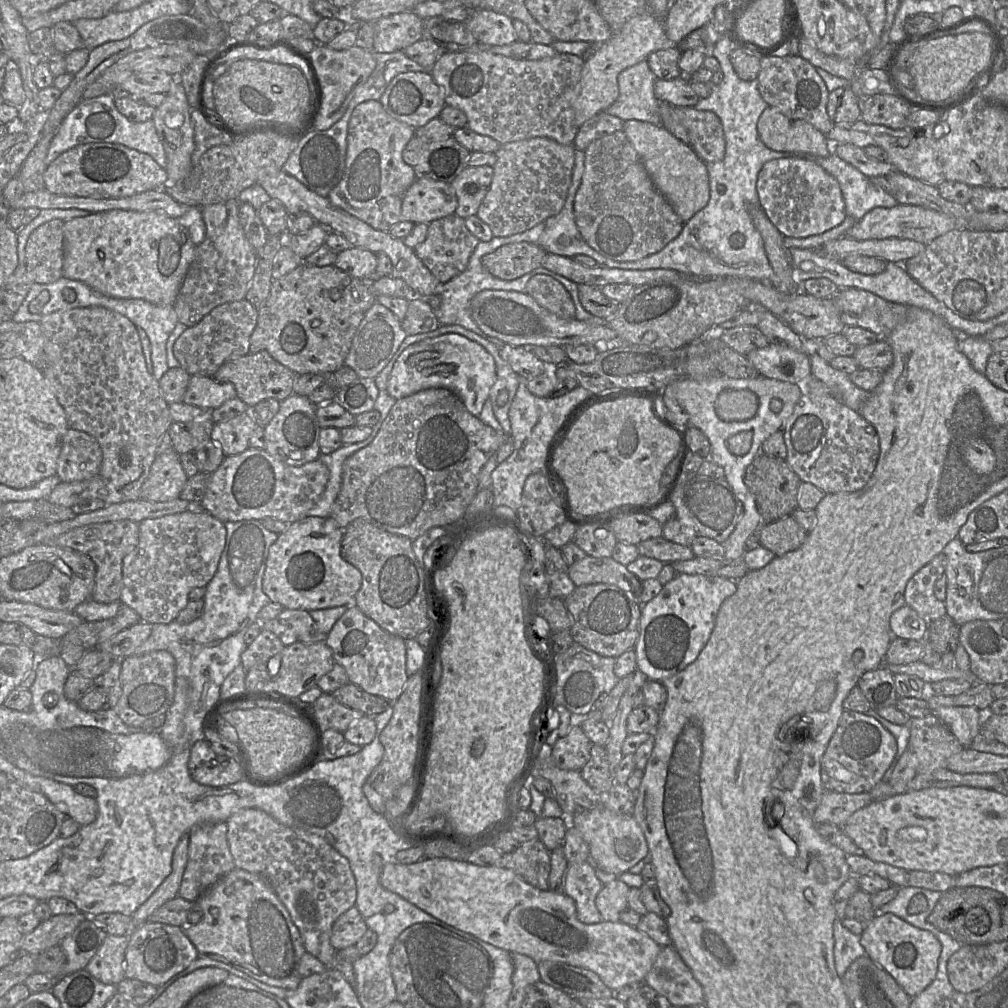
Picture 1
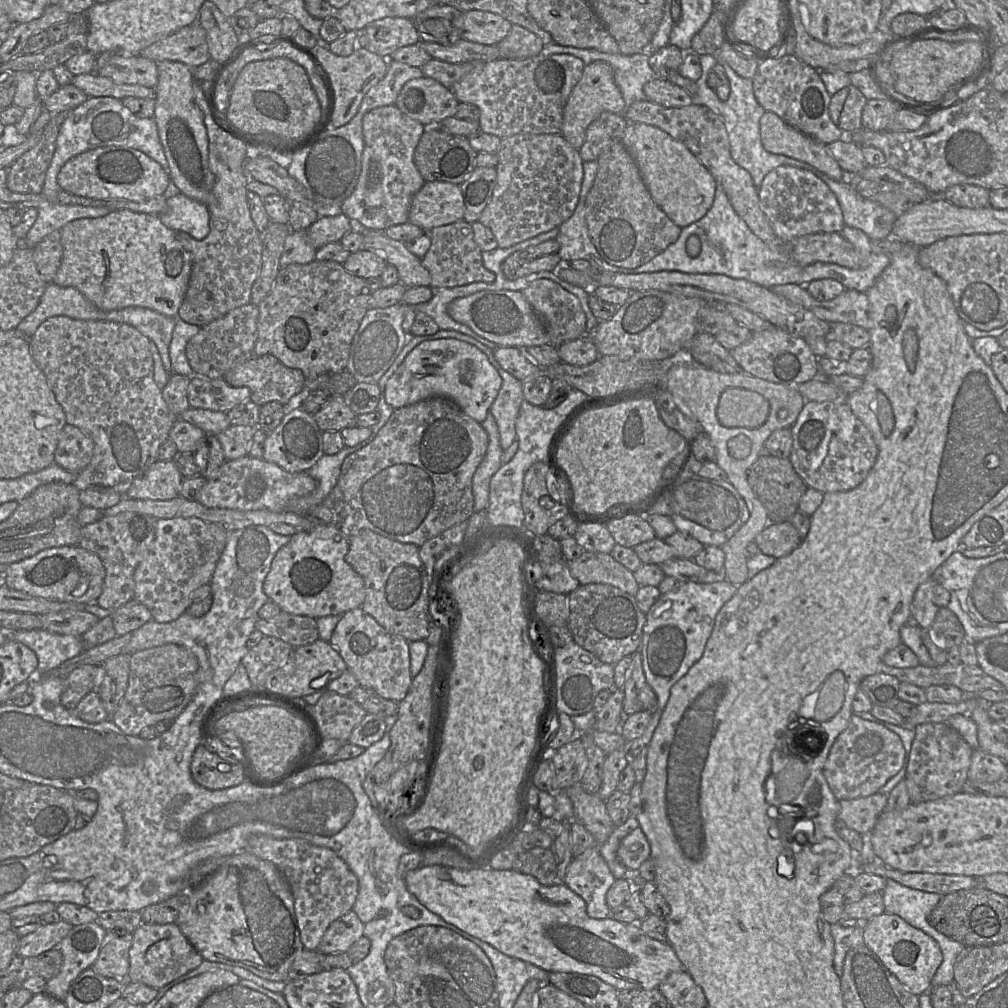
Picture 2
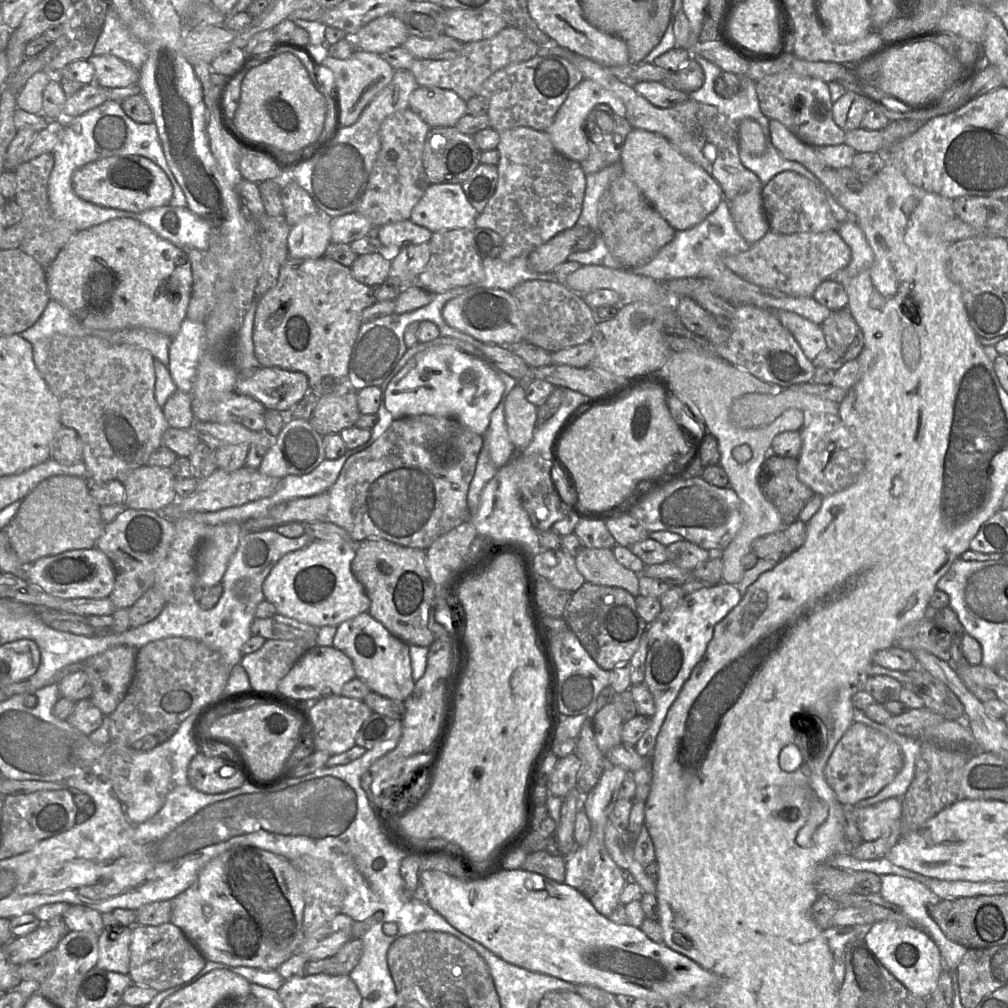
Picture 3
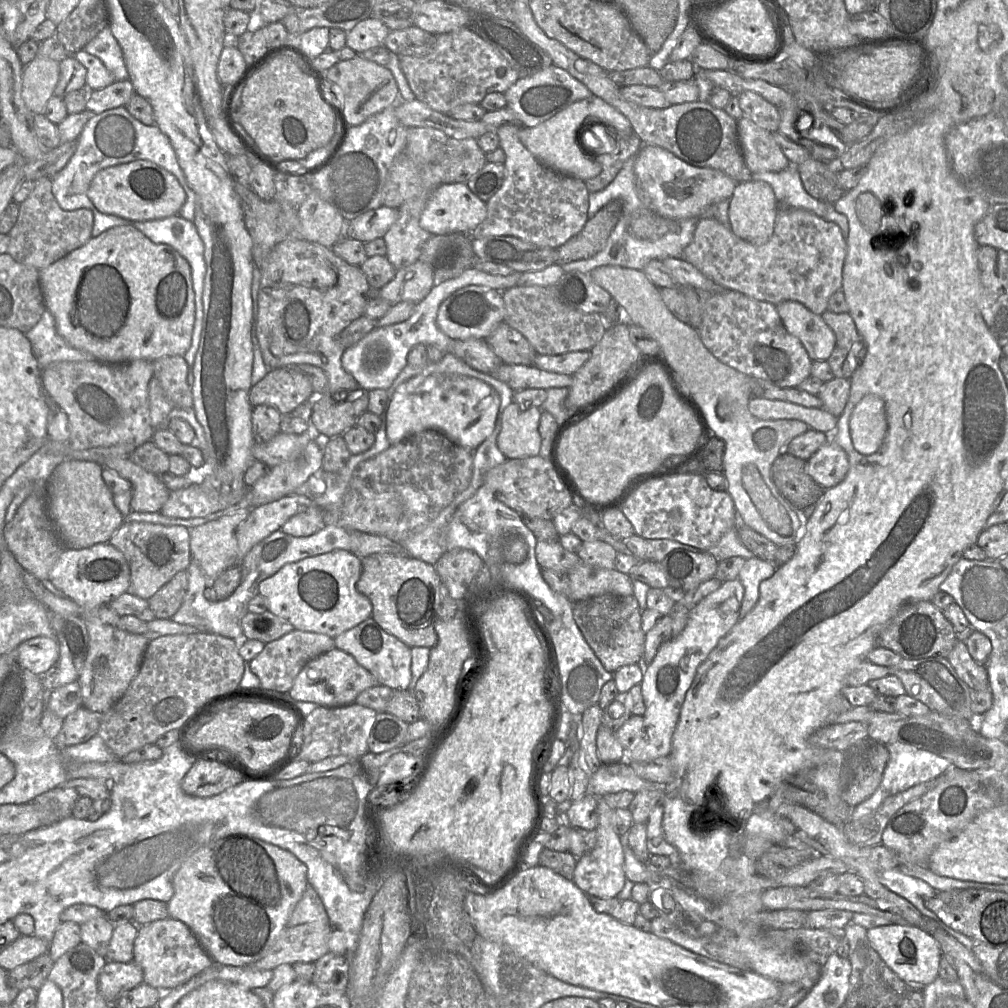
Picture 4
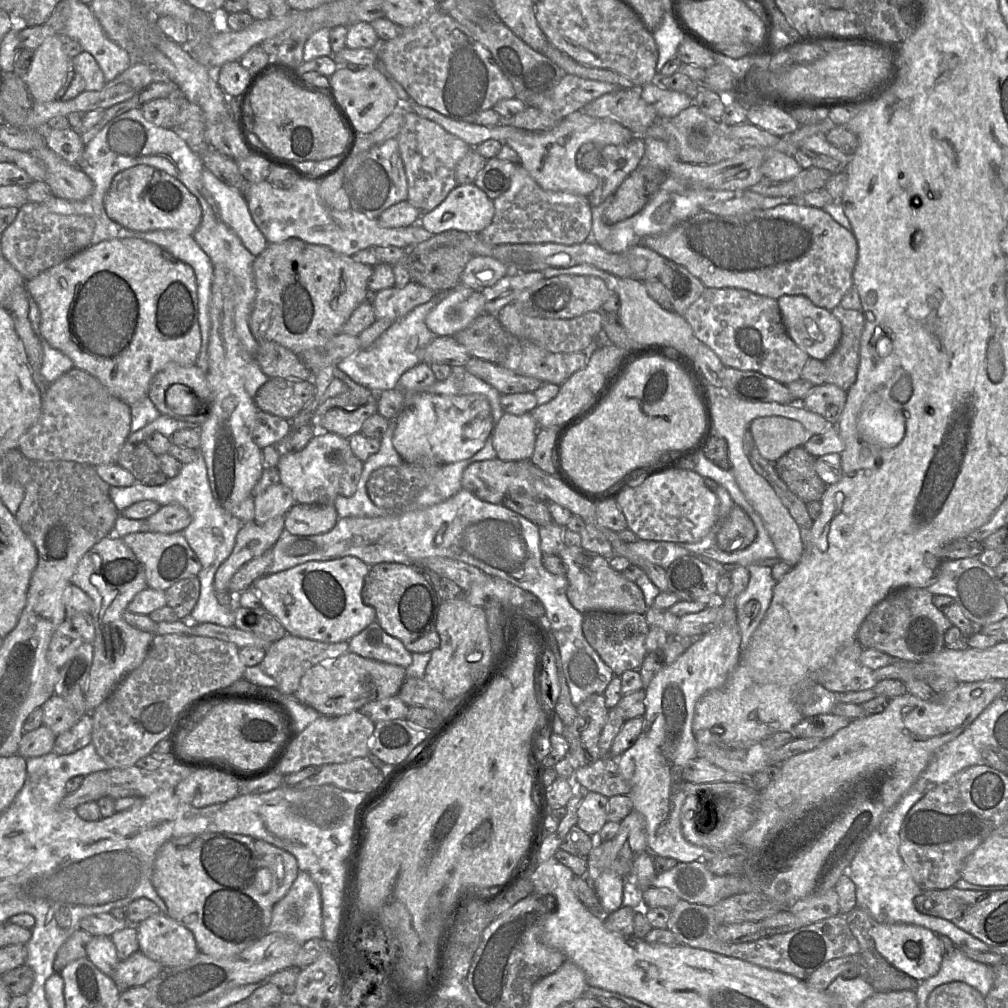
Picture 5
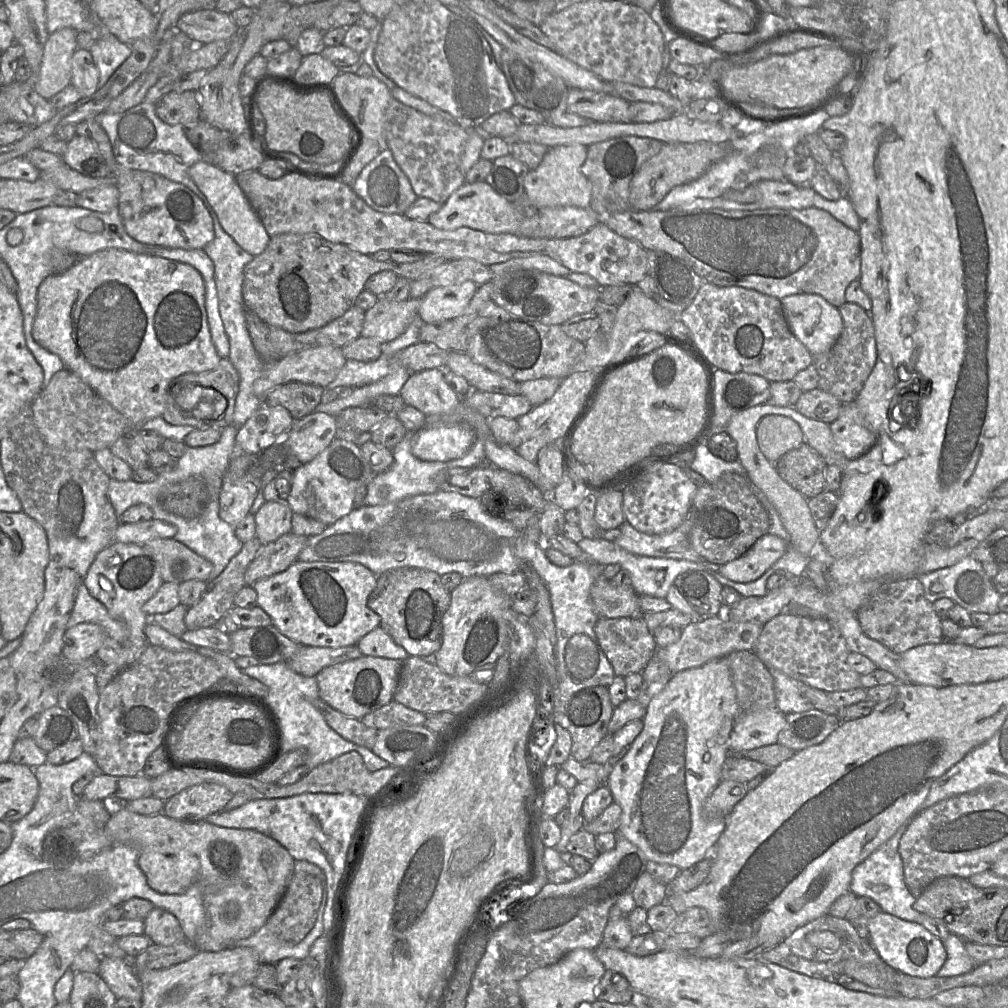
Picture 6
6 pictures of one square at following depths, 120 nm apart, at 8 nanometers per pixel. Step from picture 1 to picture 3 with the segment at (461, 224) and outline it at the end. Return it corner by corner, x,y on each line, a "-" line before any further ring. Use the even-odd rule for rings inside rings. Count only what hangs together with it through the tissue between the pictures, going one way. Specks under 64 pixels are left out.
472,228
432,232
429,246
429,261
415,283
429,293
446,292
484,279
483,259
475,251

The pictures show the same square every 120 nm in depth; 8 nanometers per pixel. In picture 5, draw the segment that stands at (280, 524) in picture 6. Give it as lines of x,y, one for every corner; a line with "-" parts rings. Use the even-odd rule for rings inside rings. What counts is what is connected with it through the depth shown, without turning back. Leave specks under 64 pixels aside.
279,483
257,495
254,501
254,521
262,524
276,516
285,516
295,504
290,488

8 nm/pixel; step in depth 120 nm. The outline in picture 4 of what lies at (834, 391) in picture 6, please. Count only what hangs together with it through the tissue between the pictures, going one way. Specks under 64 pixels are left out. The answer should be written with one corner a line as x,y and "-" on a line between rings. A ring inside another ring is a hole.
826,310
821,317
836,337
834,350
827,360
833,375
837,378
851,379
865,356
865,342
849,313

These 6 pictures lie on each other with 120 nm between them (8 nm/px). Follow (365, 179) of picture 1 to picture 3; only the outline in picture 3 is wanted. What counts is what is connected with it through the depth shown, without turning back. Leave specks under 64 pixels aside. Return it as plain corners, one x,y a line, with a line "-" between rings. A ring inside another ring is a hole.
410,108
388,116
379,129
380,150
373,163
366,191
357,211
375,227
410,218
412,209
430,185
422,155
429,125

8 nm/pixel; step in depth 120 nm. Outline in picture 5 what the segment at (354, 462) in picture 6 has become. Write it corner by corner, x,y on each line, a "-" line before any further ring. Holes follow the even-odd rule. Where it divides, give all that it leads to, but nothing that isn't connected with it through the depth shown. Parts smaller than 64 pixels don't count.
317,431
304,449
281,454
276,470
280,476
280,483
292,491
295,503
333,504
339,495
340,479
346,460
352,455
347,438

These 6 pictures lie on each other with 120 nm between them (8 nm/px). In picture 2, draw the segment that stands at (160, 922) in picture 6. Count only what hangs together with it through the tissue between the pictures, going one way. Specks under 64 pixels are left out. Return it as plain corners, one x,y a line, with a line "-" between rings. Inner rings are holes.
142,922
132,933
129,950
129,970
127,980
144,983
160,989
168,983
197,968
203,957
182,934
177,924
146,924

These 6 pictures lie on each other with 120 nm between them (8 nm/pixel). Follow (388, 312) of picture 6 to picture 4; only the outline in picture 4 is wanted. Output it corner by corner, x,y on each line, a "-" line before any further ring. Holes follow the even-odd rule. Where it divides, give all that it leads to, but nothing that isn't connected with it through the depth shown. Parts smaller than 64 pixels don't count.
417,260
396,270
394,278
380,289
382,299
392,305
410,301
420,303
435,286
432,265

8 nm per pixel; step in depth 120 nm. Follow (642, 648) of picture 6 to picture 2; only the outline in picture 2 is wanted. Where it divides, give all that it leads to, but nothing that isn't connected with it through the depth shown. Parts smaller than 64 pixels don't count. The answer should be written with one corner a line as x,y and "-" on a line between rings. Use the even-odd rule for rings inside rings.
580,584
568,594
568,607
570,616
567,625
573,634
574,641
602,662
615,665
623,657
632,655
640,649
646,614
638,607
635,596
610,584

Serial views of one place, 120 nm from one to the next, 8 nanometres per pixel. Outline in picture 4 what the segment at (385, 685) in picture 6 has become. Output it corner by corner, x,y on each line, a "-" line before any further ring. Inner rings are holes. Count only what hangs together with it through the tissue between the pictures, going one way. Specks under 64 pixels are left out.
334,648
310,660
296,676
288,693
296,701
312,702
325,707
341,707
354,703
362,691
376,685
380,685
377,679
359,665
353,656

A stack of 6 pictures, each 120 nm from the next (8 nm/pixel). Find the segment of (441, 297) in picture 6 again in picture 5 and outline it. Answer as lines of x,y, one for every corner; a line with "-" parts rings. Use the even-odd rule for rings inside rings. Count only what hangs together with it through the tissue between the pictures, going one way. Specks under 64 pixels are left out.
462,286
449,292
426,316
426,325
435,336
454,336
484,312
480,290

